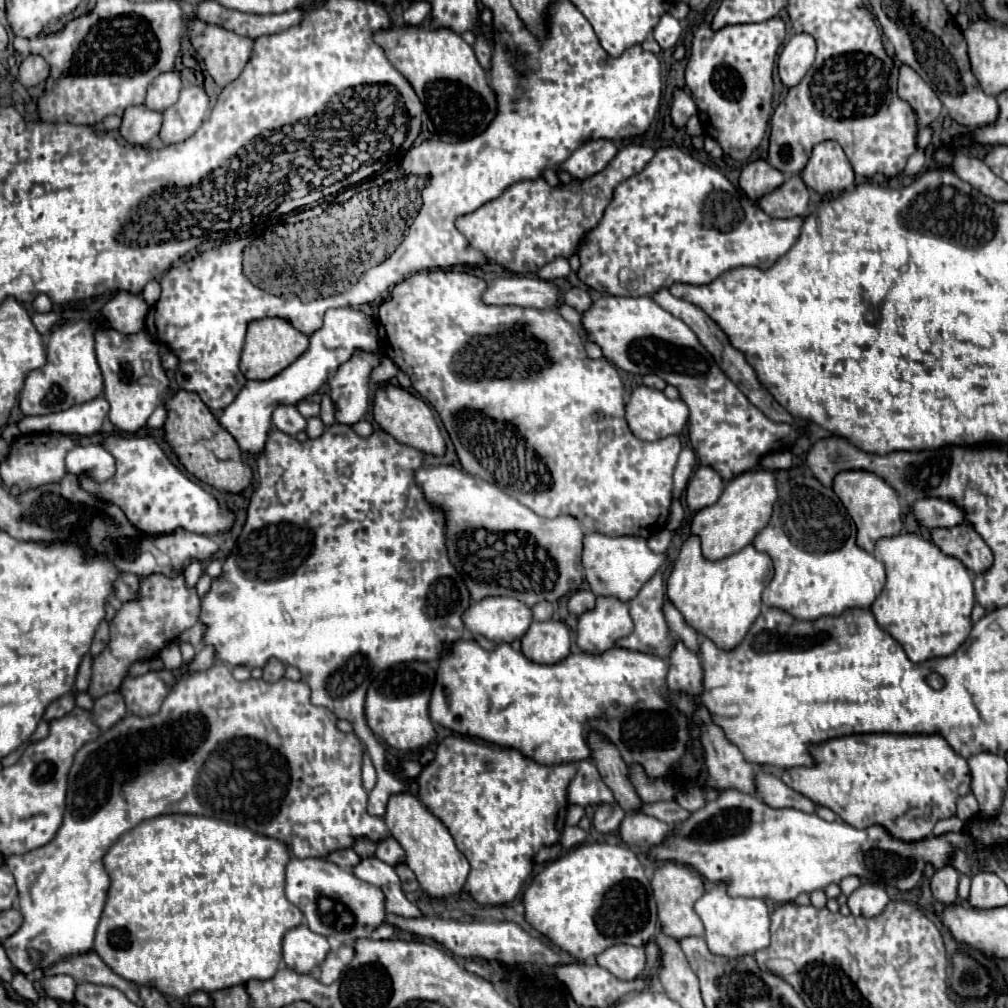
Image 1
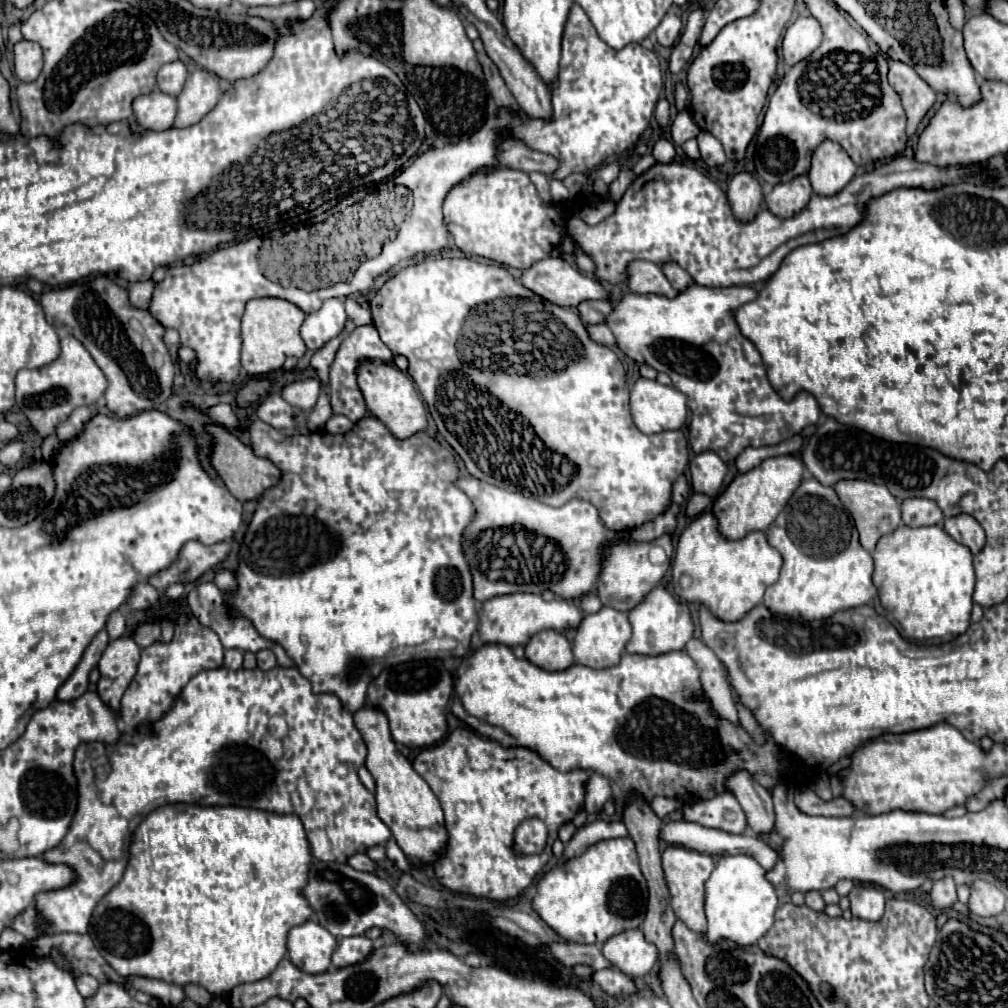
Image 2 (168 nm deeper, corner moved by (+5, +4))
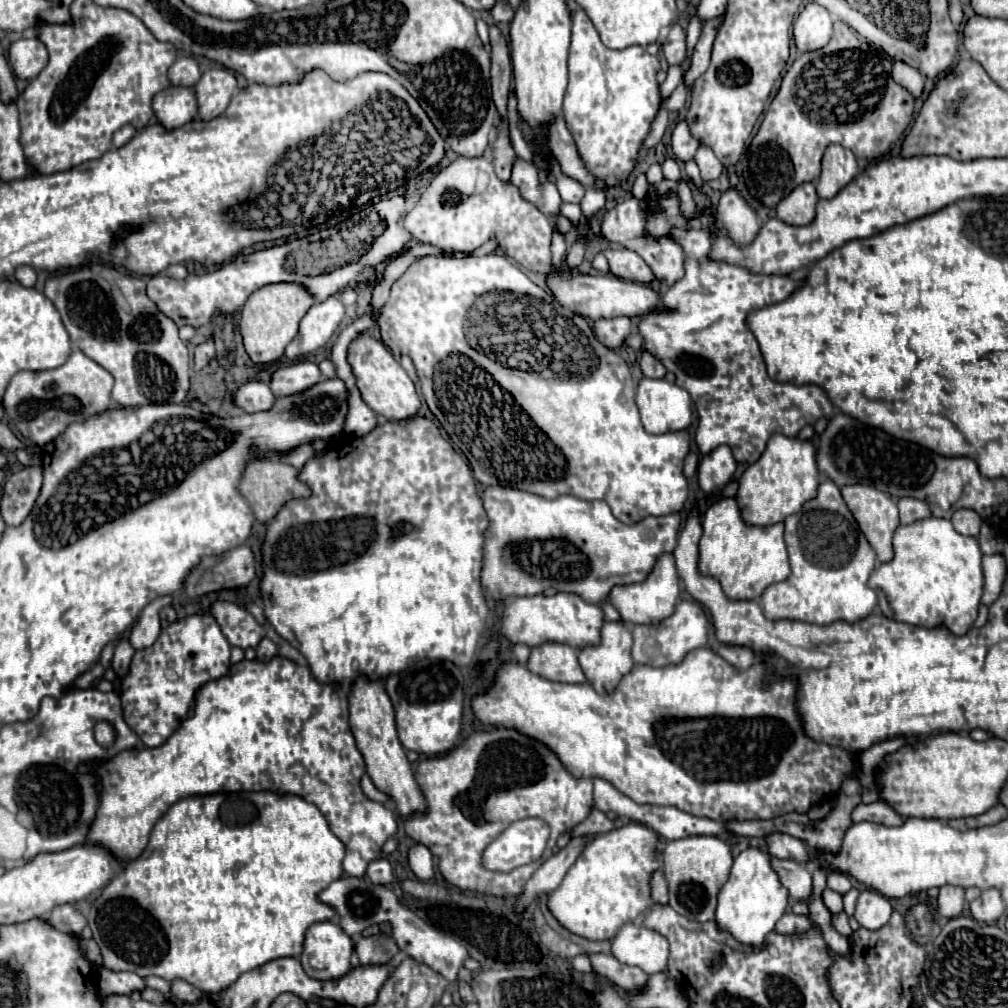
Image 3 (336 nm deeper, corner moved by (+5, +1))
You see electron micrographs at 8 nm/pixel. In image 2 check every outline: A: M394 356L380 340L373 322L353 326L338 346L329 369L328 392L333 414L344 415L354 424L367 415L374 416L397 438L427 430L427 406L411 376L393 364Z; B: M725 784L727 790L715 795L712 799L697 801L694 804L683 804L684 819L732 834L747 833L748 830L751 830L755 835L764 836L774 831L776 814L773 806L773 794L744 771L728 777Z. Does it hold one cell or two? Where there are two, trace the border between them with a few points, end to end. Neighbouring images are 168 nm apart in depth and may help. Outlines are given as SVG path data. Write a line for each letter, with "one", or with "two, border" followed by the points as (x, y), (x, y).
A: two, border (392, 362), (364, 357), (356, 366), (357, 386), (363, 396), (368, 414)
B: two, border (727, 790), (741, 806), (749, 829)

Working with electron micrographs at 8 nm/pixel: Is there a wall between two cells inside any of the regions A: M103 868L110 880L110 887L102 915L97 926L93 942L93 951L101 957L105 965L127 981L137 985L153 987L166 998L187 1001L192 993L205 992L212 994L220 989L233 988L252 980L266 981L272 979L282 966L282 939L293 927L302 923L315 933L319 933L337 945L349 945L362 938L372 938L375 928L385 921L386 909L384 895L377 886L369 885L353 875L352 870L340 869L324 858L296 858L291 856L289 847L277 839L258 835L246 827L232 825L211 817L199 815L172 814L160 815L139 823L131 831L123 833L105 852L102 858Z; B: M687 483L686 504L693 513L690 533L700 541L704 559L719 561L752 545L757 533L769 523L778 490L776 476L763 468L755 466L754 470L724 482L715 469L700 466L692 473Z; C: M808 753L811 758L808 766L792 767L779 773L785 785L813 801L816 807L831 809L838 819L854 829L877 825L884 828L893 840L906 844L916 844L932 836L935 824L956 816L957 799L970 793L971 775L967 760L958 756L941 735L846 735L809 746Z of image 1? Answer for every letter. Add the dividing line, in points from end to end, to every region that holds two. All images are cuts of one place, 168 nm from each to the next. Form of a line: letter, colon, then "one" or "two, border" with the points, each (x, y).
A: two, border (292, 857), (284, 866), (284, 891), (286, 898), (300, 910), (304, 922)
B: two, border (725, 483), (716, 501), (693, 513)
C: one

